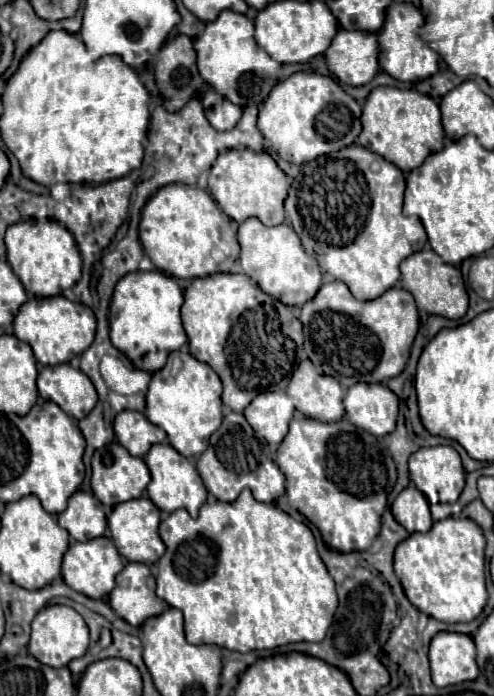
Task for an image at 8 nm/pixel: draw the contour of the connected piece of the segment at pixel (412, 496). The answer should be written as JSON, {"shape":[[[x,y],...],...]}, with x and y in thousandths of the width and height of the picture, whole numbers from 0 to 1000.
{"shape":[[[824,698],[824,704],[816,704],[800,716],[800,721],[791,724],[791,736],[796,736],[800,747],[828,767],[864,764],[877,753],[872,739],[868,739],[868,721],[840,698]]]}

